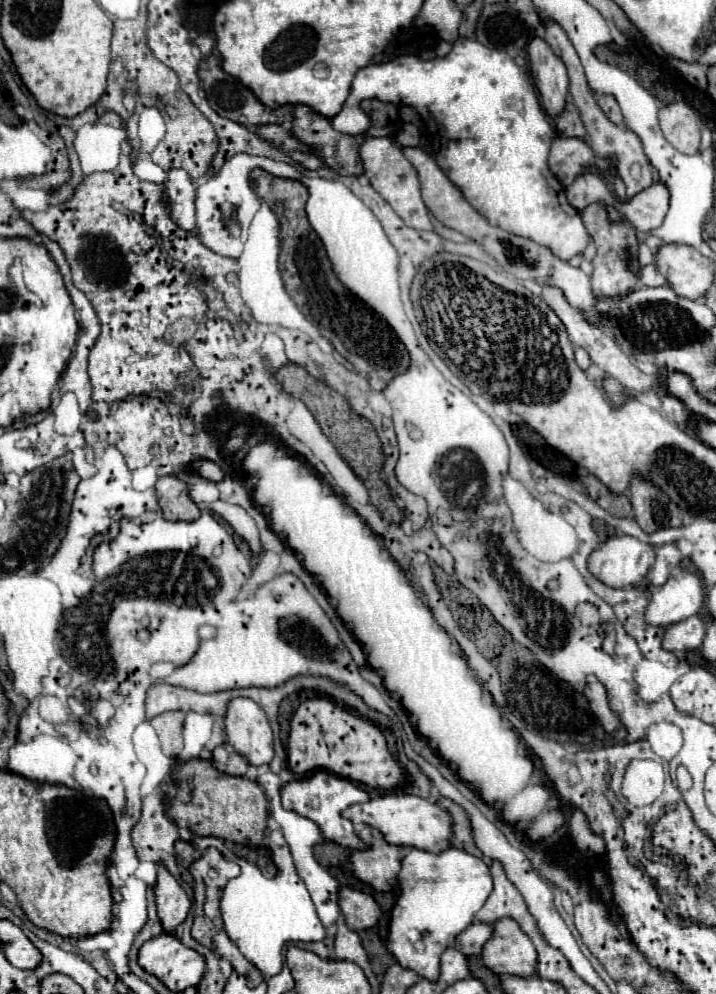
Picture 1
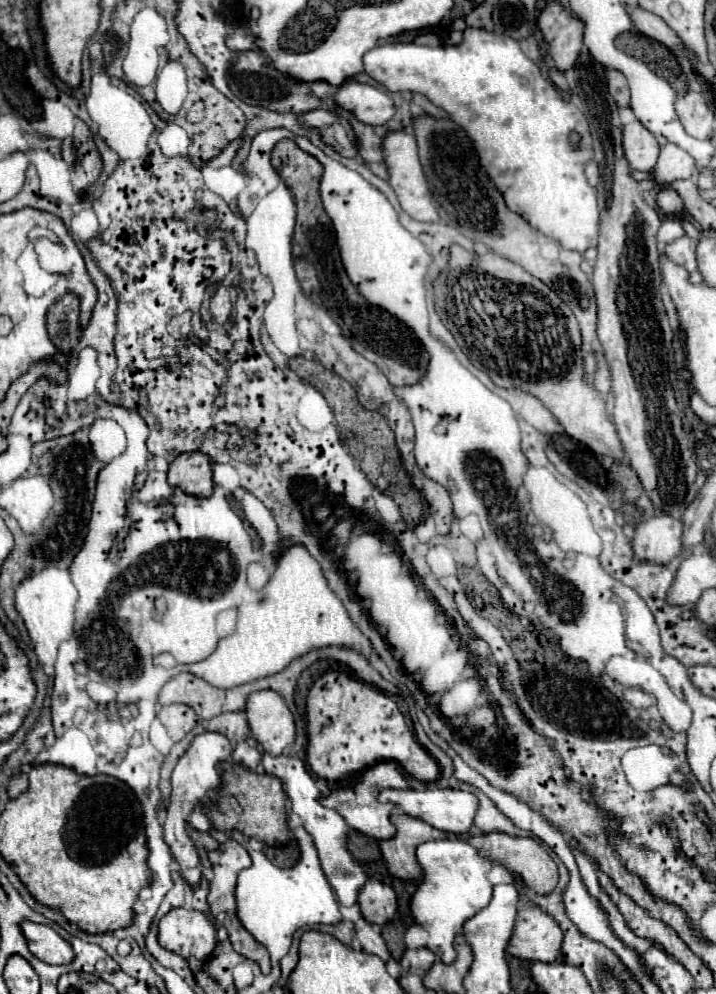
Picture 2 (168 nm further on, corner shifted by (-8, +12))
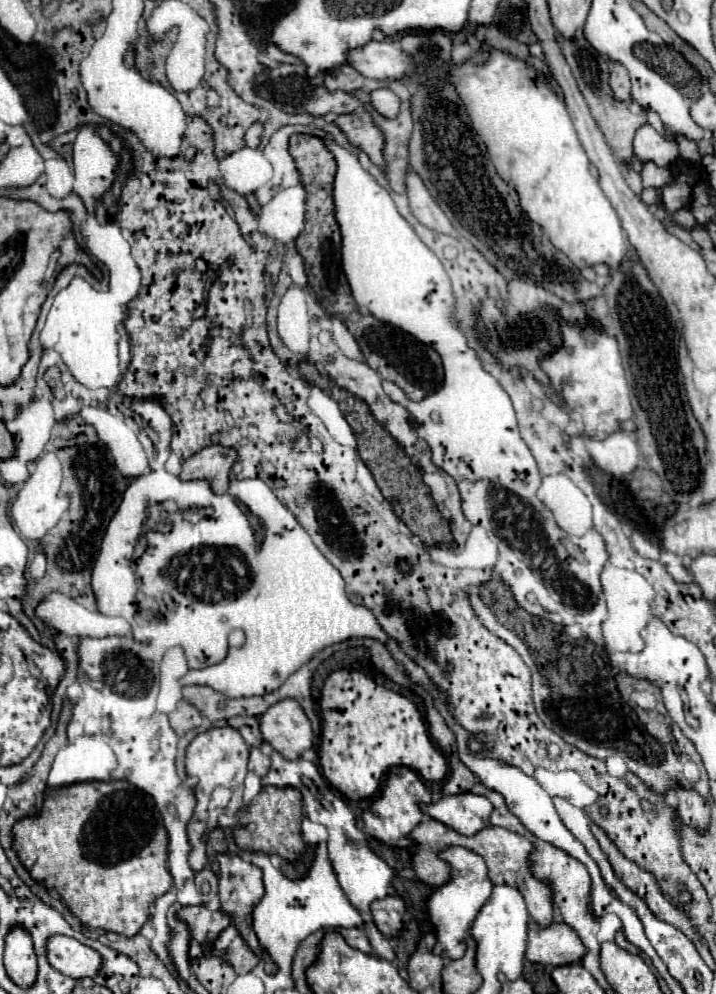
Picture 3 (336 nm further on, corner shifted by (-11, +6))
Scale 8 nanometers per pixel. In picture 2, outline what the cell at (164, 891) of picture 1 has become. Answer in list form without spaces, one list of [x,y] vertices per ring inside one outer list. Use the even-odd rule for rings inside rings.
[[[203,732],[191,740],[191,746],[179,758],[179,762],[173,770],[173,778],[171,778],[173,790],[169,796],[167,810],[165,810],[163,830],[165,830],[165,842],[171,846],[171,852],[183,870],[183,878],[191,886],[197,886],[197,882],[201,878],[201,862],[197,856],[197,848],[189,836],[189,816],[197,806],[203,804],[203,800],[207,798],[207,794],[211,790],[219,790],[223,786],[221,772],[217,770],[217,766],[219,766],[219,762],[225,762],[231,756],[231,752],[233,752],[233,744],[227,736],[223,736],[221,732]]]

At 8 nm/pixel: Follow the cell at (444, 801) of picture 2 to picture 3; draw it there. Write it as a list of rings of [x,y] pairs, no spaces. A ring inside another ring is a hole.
[[[468,792],[444,796],[432,804],[420,804],[420,810],[458,834],[472,836],[486,826],[488,816],[492,814],[492,804],[488,798]]]

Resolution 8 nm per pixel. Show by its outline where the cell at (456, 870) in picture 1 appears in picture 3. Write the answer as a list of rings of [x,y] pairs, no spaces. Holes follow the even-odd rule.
[[[452,846],[444,852],[438,854],[440,860],[452,864],[452,874],[450,880],[446,884],[442,884],[430,898],[428,898],[428,916],[432,920],[432,924],[436,926],[436,946],[434,946],[434,954],[442,956],[442,958],[462,958],[466,944],[464,944],[464,934],[468,932],[468,928],[472,926],[474,918],[480,914],[482,906],[490,902],[492,896],[492,880],[488,878],[488,868],[486,862],[460,846]]]

